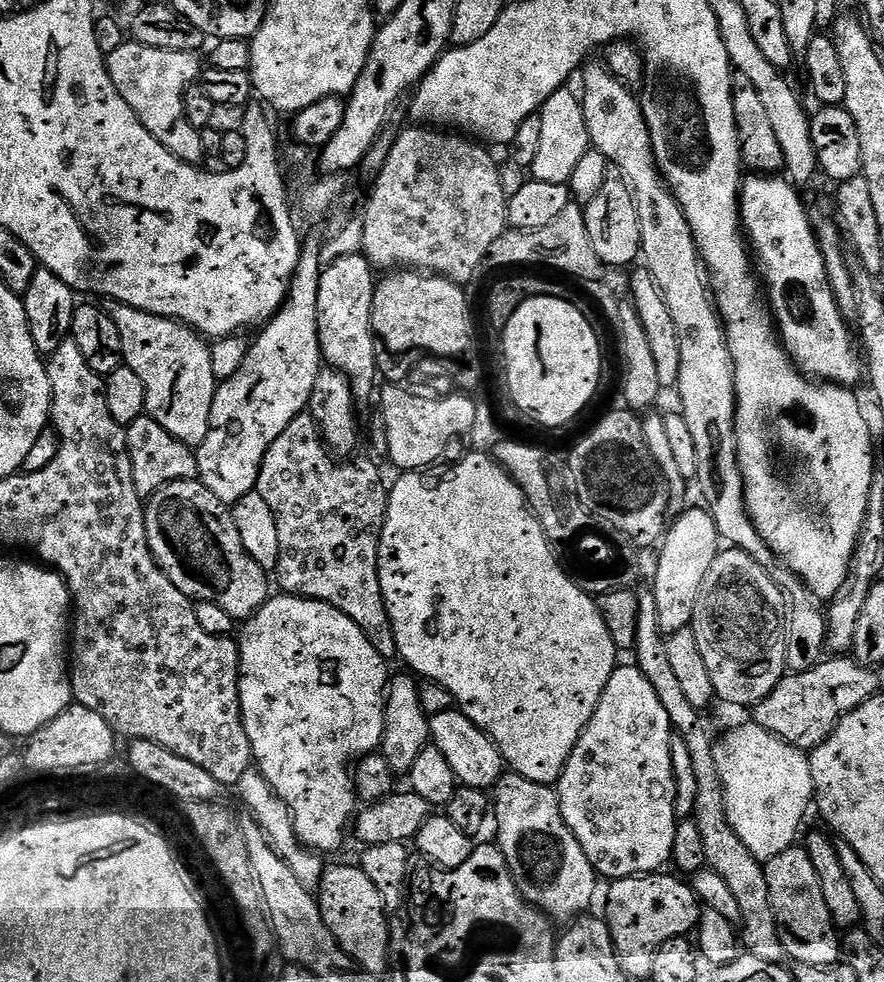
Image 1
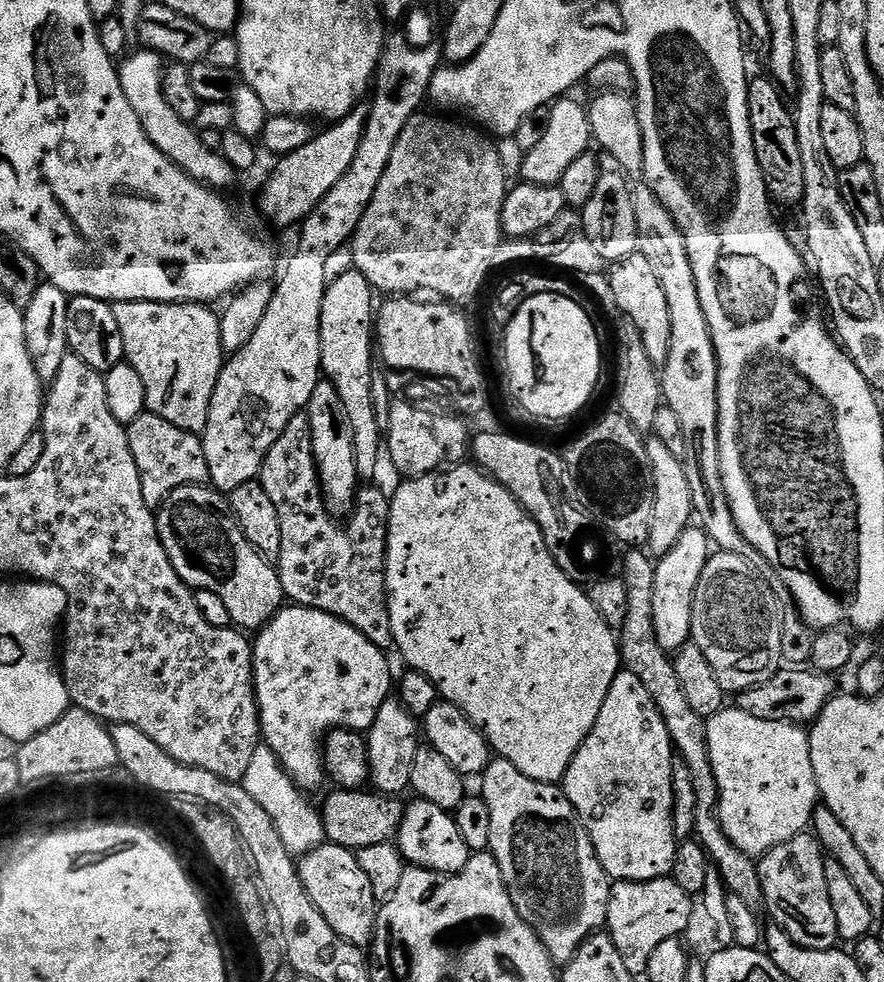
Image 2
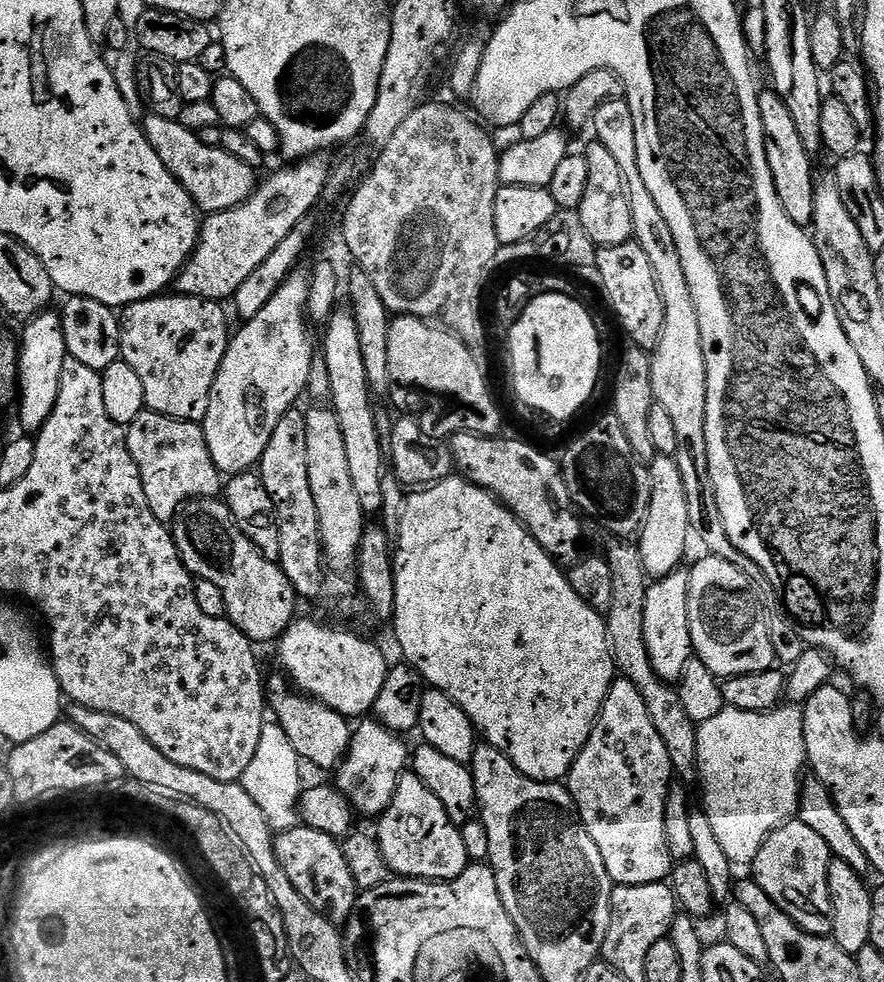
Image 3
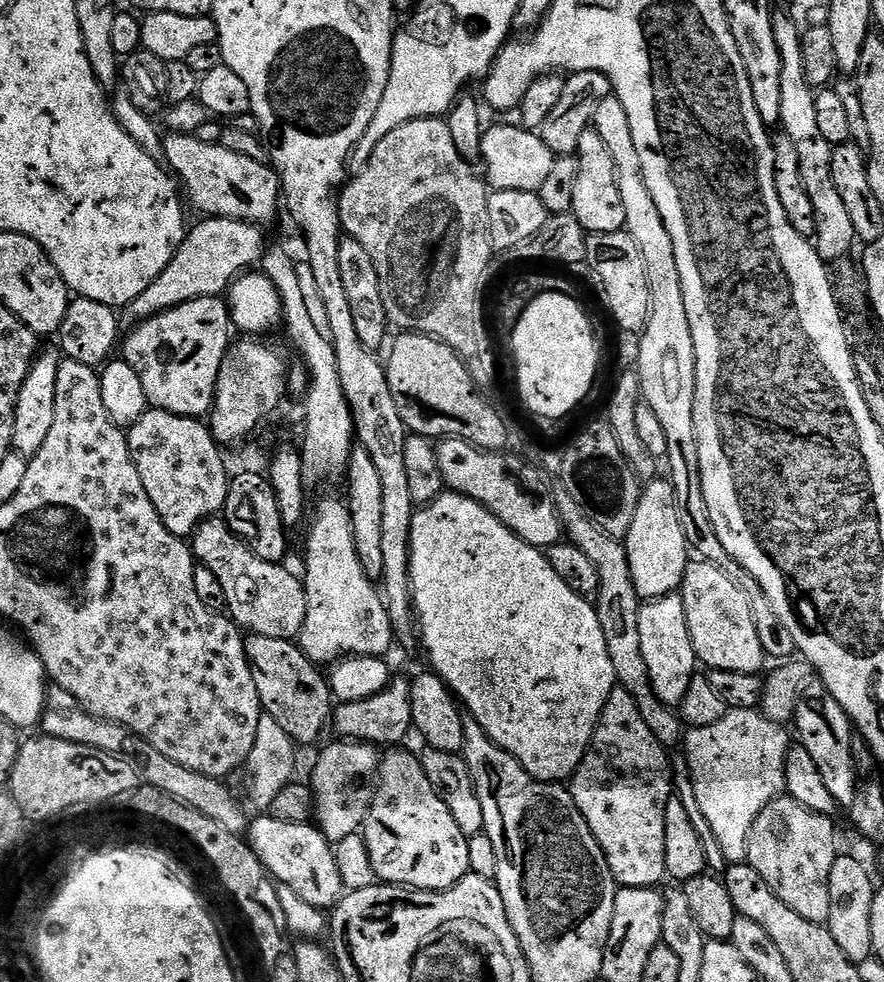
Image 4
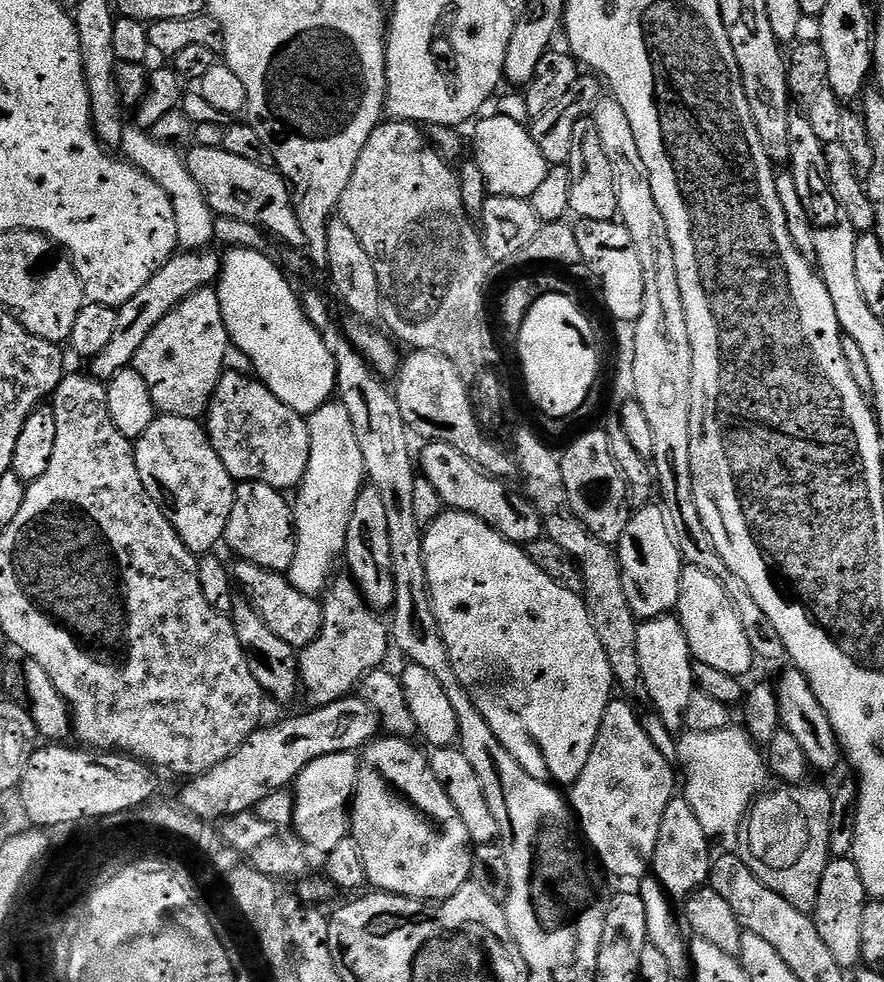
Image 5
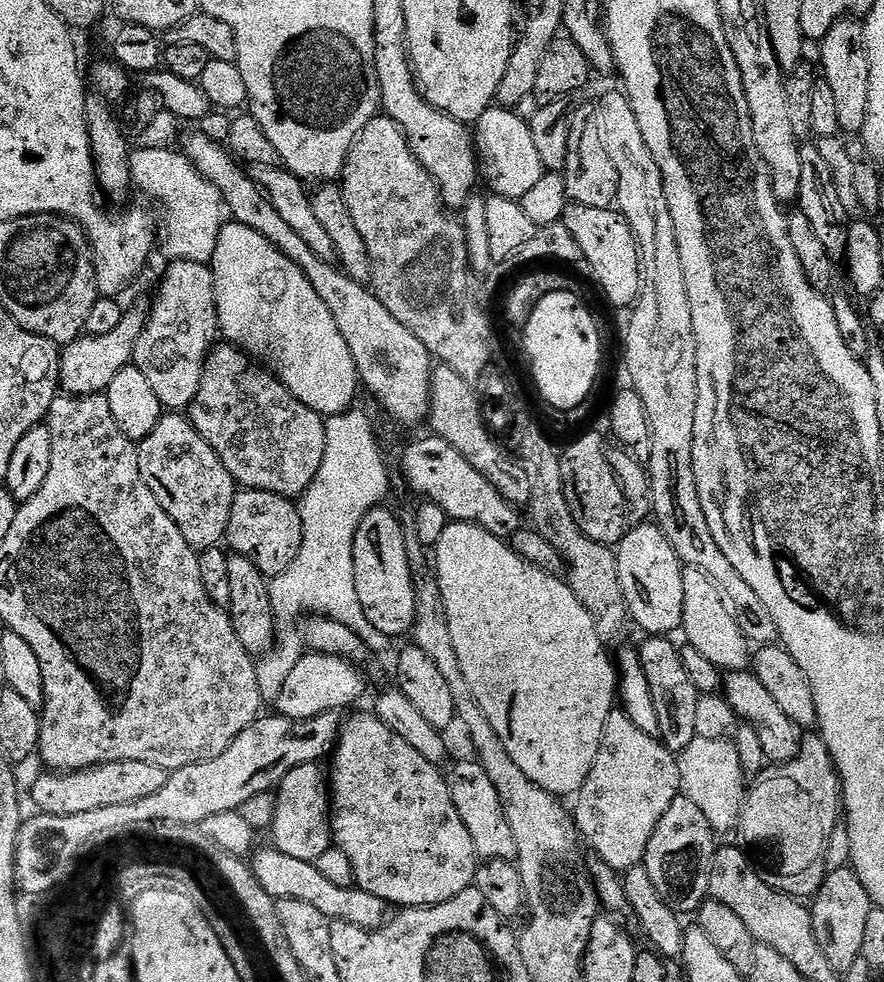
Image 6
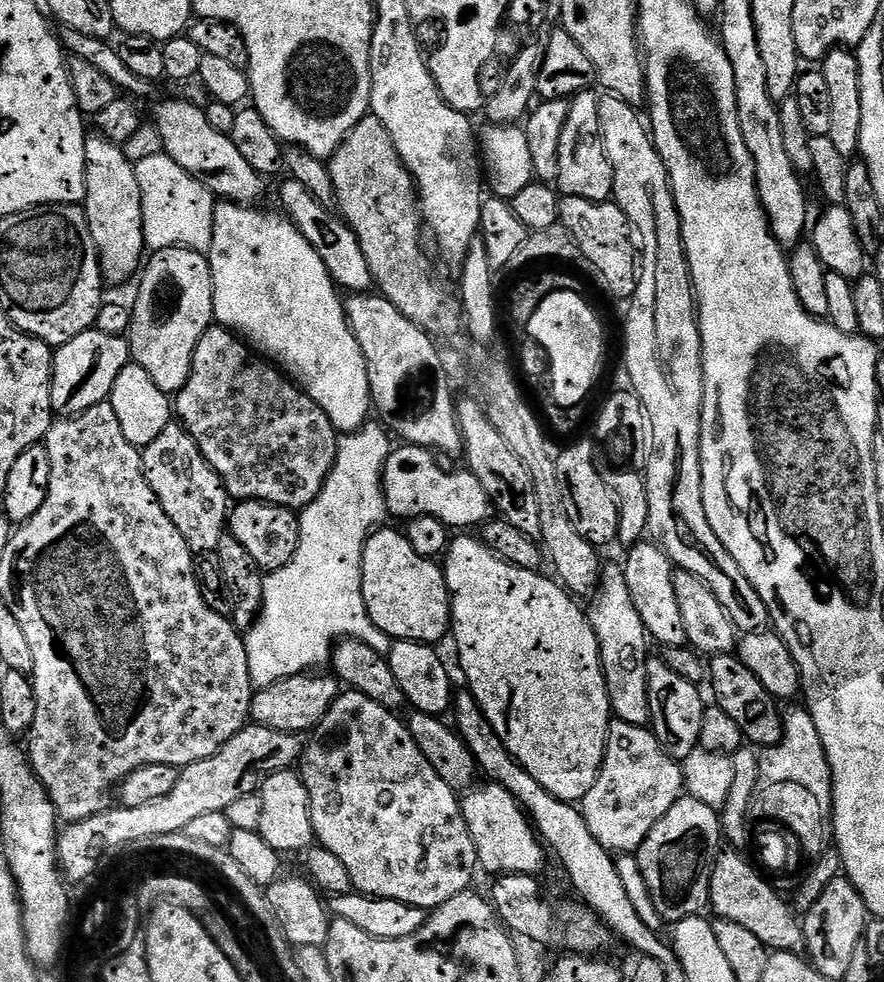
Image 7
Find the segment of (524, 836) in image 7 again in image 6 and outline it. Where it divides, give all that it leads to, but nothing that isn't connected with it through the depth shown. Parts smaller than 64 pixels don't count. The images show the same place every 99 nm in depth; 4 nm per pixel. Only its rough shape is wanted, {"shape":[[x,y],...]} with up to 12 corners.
{"shape":[[475,759],[447,769],[481,861],[515,861],[502,798]]}

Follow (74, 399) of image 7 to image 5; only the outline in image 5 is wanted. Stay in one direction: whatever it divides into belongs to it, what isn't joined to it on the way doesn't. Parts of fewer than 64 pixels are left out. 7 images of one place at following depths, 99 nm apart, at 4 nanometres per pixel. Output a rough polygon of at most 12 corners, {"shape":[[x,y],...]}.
{"shape":[[180,250],[116,313],[91,357],[101,382],[135,361],[180,301],[220,278],[221,253]]}

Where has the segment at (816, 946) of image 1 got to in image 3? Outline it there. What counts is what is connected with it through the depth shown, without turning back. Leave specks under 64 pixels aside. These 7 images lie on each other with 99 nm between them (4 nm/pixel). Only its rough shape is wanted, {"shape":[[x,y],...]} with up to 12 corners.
{"shape":[[793,818],[751,875],[799,928],[831,937],[830,846]]}

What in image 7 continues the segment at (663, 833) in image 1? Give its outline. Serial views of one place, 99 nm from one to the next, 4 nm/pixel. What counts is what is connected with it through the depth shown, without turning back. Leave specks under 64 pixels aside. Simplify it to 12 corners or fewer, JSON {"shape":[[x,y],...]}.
{"shape":[[613,719],[582,811],[635,854],[682,799],[684,769],[651,727]]}

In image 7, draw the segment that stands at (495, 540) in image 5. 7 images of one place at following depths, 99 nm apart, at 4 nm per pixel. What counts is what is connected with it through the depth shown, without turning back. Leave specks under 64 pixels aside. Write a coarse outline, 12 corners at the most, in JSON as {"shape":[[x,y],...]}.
{"shape":[[460,534],[451,639],[509,754],[583,801],[612,723],[555,579]]}

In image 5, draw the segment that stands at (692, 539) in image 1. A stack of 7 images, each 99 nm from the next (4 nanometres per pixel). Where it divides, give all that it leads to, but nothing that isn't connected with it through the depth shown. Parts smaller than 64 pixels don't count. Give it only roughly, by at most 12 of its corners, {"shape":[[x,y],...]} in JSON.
{"shape":[[675,615],[637,623],[648,700],[666,730],[684,728],[697,691]]}

